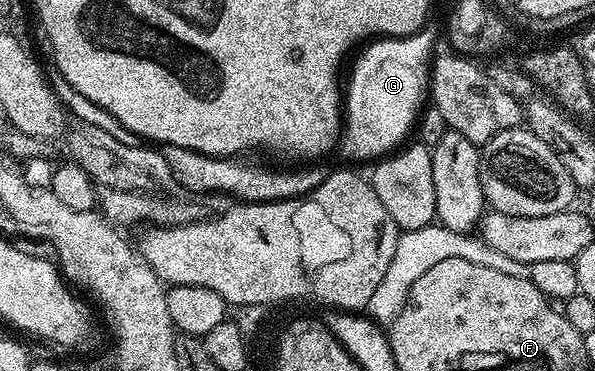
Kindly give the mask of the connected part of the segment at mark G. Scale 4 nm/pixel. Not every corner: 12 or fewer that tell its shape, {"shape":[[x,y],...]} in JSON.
{"shape":[[431,29],[370,40],[343,97],[355,160],[392,154],[431,85]]}

